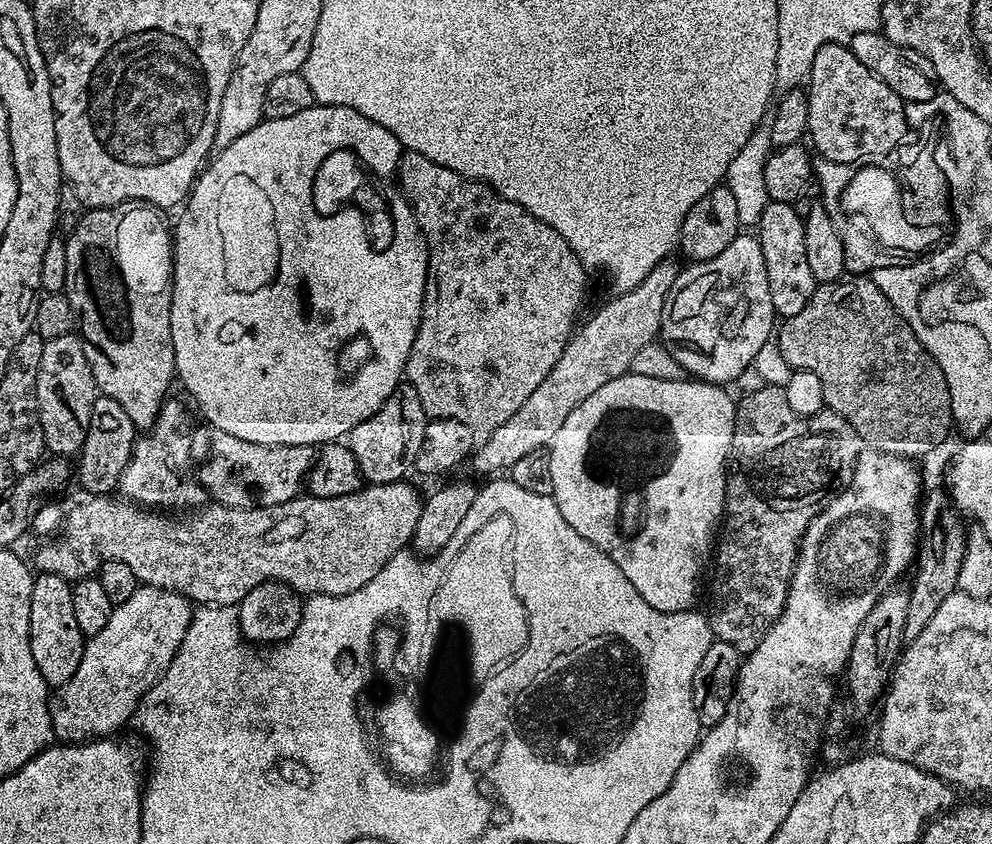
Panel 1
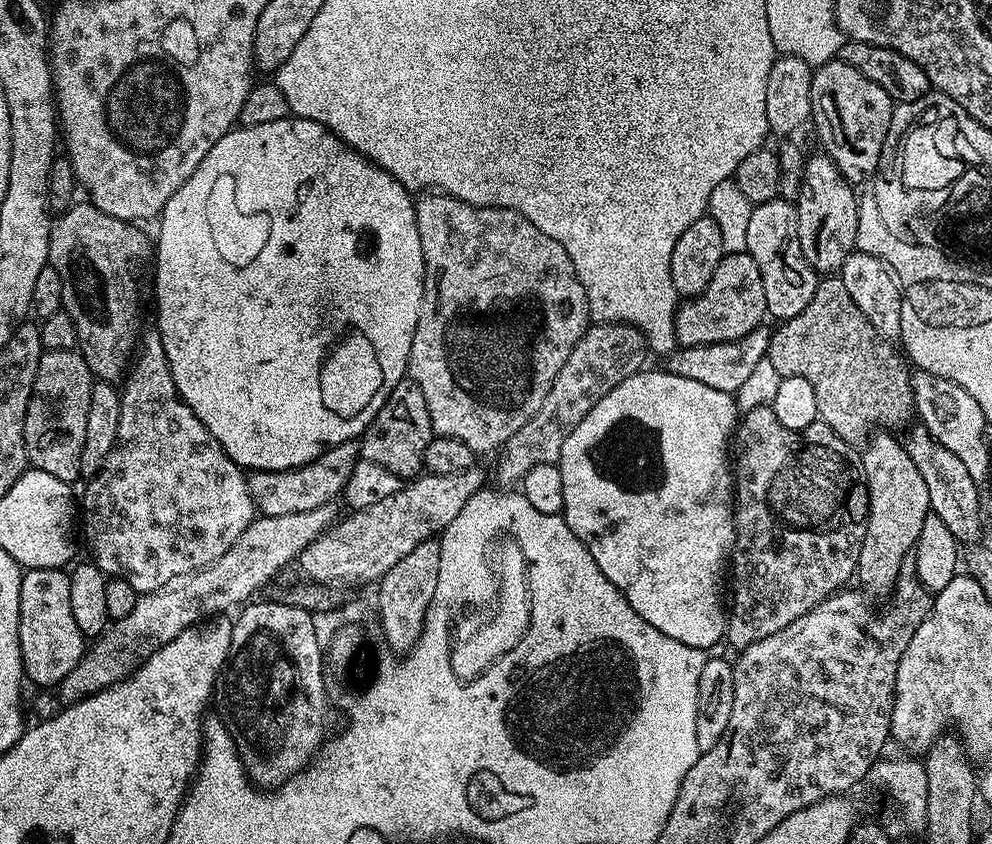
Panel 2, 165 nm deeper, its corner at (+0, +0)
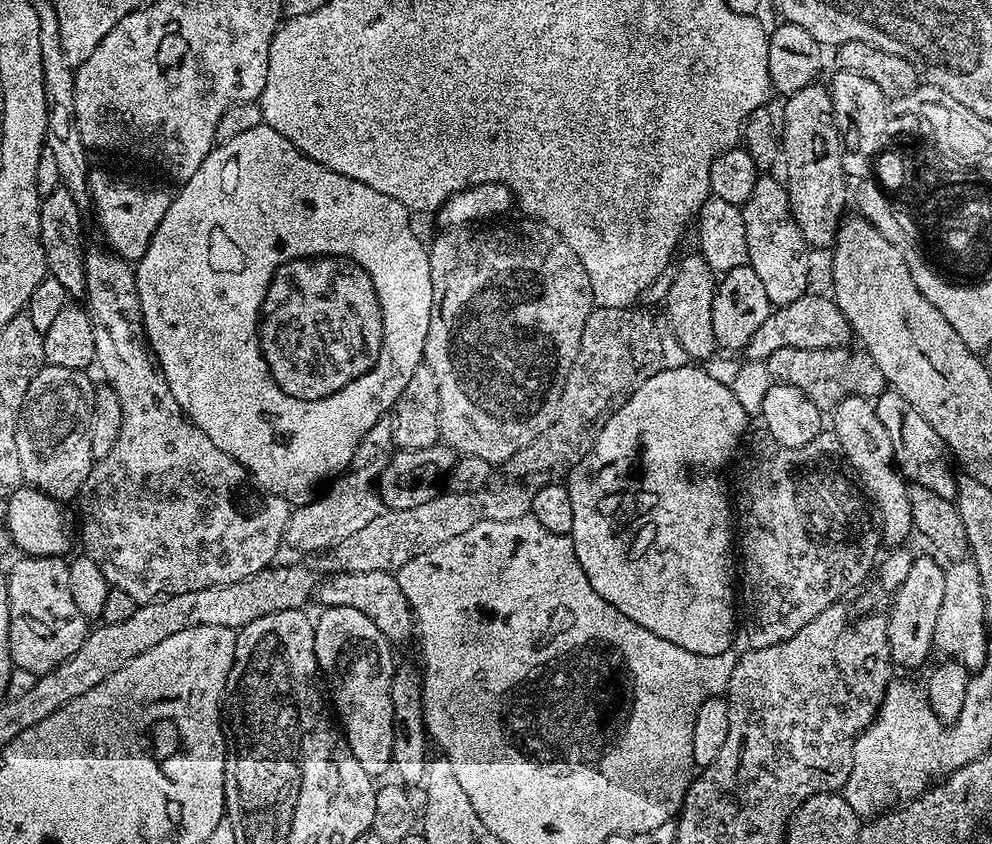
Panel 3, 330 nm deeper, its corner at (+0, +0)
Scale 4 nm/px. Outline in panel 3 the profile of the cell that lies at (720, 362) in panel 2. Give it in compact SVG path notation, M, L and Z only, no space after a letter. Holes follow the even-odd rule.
M806 294L789 304L773 307L771 314L758 326L757 333L750 340L746 349L749 361L766 362L774 350L797 348L798 350L822 350L839 348L853 343L854 333L846 314L837 306L831 295L812 296Z

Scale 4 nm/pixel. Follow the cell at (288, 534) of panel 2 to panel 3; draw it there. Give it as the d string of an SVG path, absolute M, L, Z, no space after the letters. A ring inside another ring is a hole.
M383 459L370 462L370 466L365 468L352 468L331 481L330 487L332 489L325 496L320 496L317 500L315 498L309 499L307 502L293 507L288 517L288 525L284 531L287 547L301 548L304 552L319 554L326 548L333 548L334 545L344 541L345 538L350 538L350 534L358 534L358 530L362 530L368 523L374 522L374 518L378 518L378 514L382 511L378 481L380 471L383 469Z

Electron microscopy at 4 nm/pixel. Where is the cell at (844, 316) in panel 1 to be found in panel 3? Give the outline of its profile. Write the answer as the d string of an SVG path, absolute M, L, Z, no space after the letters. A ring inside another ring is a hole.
M848 346L822 350L783 348L774 350L774 354L770 354L766 363L771 379L775 383L794 386L802 390L802 394L806 394L806 398L810 398L814 406L821 410L831 410L839 400L845 400L847 396L875 398L885 391L886 381L882 370L878 370L874 358L869 356L867 351L851 352L852 350Z

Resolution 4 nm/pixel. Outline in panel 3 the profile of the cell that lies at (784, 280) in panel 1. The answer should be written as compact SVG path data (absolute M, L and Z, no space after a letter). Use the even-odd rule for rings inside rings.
M772 174L761 175L760 181L754 186L754 194L750 194L750 198L742 206L742 211L746 222L748 264L762 281L766 298L770 298L773 306L779 306L805 296L809 291L810 249L804 243L802 230L798 230L798 222L794 222L787 187L781 181L779 184Z

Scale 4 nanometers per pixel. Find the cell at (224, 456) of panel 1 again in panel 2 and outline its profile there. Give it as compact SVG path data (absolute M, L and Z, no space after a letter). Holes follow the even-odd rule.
M354 439L326 449L306 466L273 472L249 471L246 479L257 513L266 516L298 514L306 510L318 510L318 506L333 503L343 493L346 482L350 482L350 474L354 474L354 466L361 459L360 441Z

